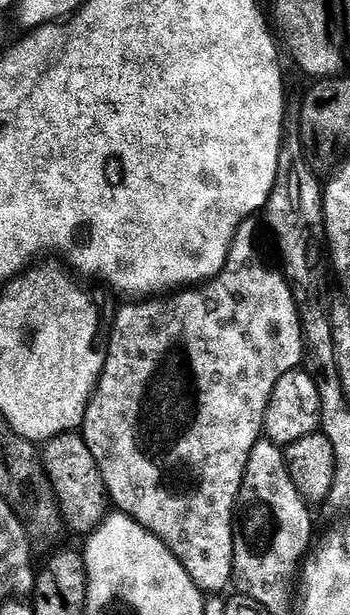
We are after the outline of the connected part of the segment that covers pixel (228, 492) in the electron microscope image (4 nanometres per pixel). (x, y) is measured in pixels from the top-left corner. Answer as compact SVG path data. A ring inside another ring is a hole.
M258 216L245 219L241 223L241 227L237 231L237 235L233 239L231 244L231 250L227 252L227 262L221 272L216 277L211 278L206 283L200 284L198 287L187 287L179 293L176 297L169 297L173 295L164 296L162 299L131 299L128 305L123 305L115 313L115 322L111 325L111 338L107 341L107 349L105 345L105 356L103 359L103 371L99 375L99 382L95 384L95 391L91 395L91 401L87 404L87 410L85 411L85 419L81 426L81 436L85 443L88 445L88 451L91 453L91 460L94 461L95 468L98 469L98 473L102 480L102 484L105 486L106 492L111 492L111 497L115 500L114 505L120 512L126 513L129 517L134 517L140 525L144 525L151 533L156 533L159 538L166 541L171 546L173 555L177 555L177 559L185 567L185 571L193 579L193 583L198 587L199 592L204 595L210 595L210 593L219 593L223 588L232 584L232 575L234 563L234 523L235 523L235 504L238 501L238 493L241 491L242 479L245 475L246 464L249 463L250 452L253 451L255 444L260 441L260 438L264 436L263 432L263 420L265 419L265 411L269 407L269 399L273 395L273 387L277 387L277 379L281 379L281 375L285 375L290 369L300 368L301 362L305 357L305 346L303 343L303 332L301 331L301 323L299 322L299 306L296 305L293 299L293 291L289 287L286 277L278 268L275 269L269 262L263 258L263 253L259 250L259 225L261 229L261 221ZM187 329L187 365L178 365L175 362L175 357L171 354L171 344L174 343L175 337L179 337Z

